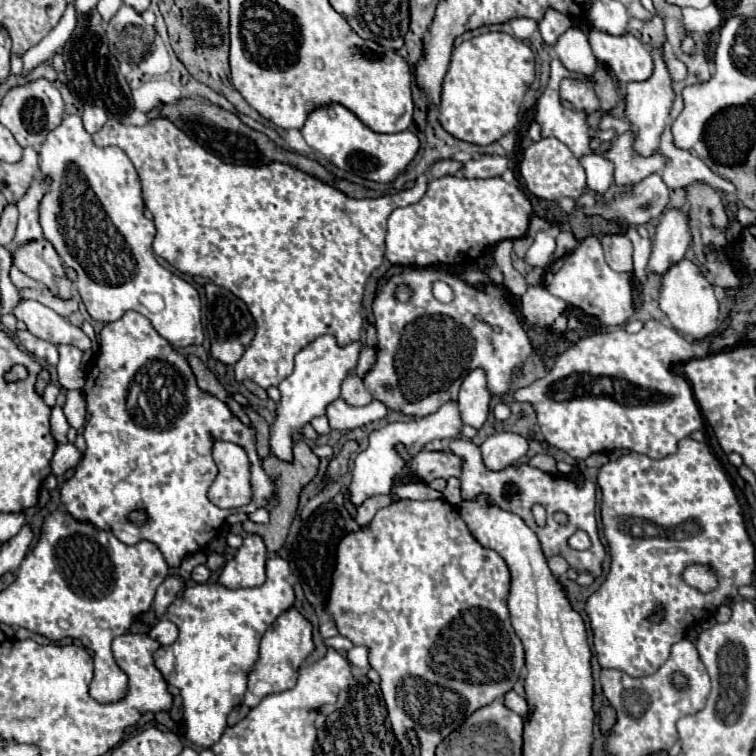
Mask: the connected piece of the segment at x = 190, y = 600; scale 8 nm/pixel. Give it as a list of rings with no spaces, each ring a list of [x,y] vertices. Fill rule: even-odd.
[[[273,556],[267,560],[267,580],[259,588],[245,588],[245,590],[227,590],[219,584],[195,584],[183,588],[175,602],[169,606],[165,618],[173,622],[179,630],[179,638],[171,646],[161,646],[155,652],[155,666],[163,674],[163,678],[179,688],[183,698],[183,726],[185,738],[197,746],[211,748],[223,730],[227,728],[229,712],[243,702],[243,694],[247,690],[247,670],[255,664],[259,656],[259,642],[265,630],[293,606],[295,594],[293,586],[289,584],[289,561]]]

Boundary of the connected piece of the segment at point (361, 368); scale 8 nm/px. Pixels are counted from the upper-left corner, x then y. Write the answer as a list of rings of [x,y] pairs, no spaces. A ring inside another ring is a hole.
[[[362,347],[359,360],[355,368],[355,373],[359,377],[364,377],[365,374],[372,368],[376,360],[376,351],[372,347]]]

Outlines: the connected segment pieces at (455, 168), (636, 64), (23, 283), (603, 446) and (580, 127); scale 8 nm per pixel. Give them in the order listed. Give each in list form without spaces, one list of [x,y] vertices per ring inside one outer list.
[[[441,160],[441,162],[435,162],[429,170],[431,178],[443,178],[443,176],[453,176],[457,172],[461,172],[463,164],[461,162],[455,162],[455,160]]]
[[[601,30],[589,32],[589,44],[597,60],[601,60],[619,84],[643,82],[653,74],[653,58],[647,46],[633,34],[609,36]]]
[[[17,266],[11,268],[11,282],[13,282],[19,290],[23,290],[23,288],[39,288],[39,286],[41,286],[41,284],[35,282],[33,278],[27,278]]]
[[[647,320],[637,334],[629,334],[619,328],[613,332],[583,336],[557,358],[545,378],[527,388],[515,390],[513,400],[531,402],[547,444],[565,450],[573,458],[585,460],[595,452],[609,450],[633,450],[649,458],[665,458],[677,450],[679,440],[703,428],[703,416],[693,390],[687,378],[677,374],[673,368],[685,360],[705,358],[707,354],[707,342],[687,342],[671,326],[665,326],[659,320]]]
[[[551,60],[551,80],[549,80],[549,86],[545,88],[543,96],[537,100],[537,106],[535,106],[535,122],[541,126],[541,136],[543,136],[543,138],[553,136],[553,138],[561,140],[563,144],[569,146],[569,150],[571,150],[577,158],[581,158],[581,156],[593,154],[593,150],[591,150],[591,140],[593,140],[593,138],[599,138],[601,144],[607,144],[607,142],[613,140],[615,132],[613,132],[613,130],[603,132],[603,130],[591,128],[589,122],[587,122],[587,116],[589,116],[589,114],[587,114],[585,110],[577,110],[577,108],[565,106],[565,104],[561,102],[561,98],[559,98],[559,84],[561,84],[563,78],[573,78],[573,80],[579,80],[579,82],[587,82],[587,80],[589,80],[589,78],[583,76],[583,74],[577,74],[577,72],[567,70],[559,60]]]

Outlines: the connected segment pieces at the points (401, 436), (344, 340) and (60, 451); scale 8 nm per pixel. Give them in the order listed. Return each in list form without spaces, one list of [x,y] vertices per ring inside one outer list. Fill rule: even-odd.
[[[447,402],[443,404],[437,412],[419,418],[419,420],[411,420],[411,422],[395,422],[395,424],[387,424],[379,430],[373,430],[369,434],[369,446],[367,450],[359,452],[359,456],[355,458],[355,468],[353,468],[353,478],[351,478],[351,496],[349,502],[357,508],[361,506],[367,498],[377,496],[377,494],[391,494],[393,482],[395,478],[401,476],[401,472],[407,468],[407,460],[403,456],[399,456],[397,446],[403,444],[403,448],[407,450],[409,458],[415,458],[417,452],[423,450],[423,446],[435,438],[439,440],[451,440],[459,436],[463,422],[459,422],[459,410],[455,406],[455,402]]]
[[[115,118],[107,120],[107,124],[93,134],[93,142],[97,146],[119,146],[127,156],[129,160],[133,162],[137,174],[139,174],[139,180],[141,180],[141,188],[143,188],[143,202],[145,206],[153,212],[153,218],[155,218],[155,228],[157,228],[157,236],[153,240],[153,250],[157,256],[161,256],[163,260],[167,260],[173,268],[177,268],[179,272],[183,274],[189,274],[189,276],[203,276],[203,278],[209,278],[213,284],[217,286],[223,286],[227,290],[231,290],[235,296],[239,296],[253,320],[255,320],[255,336],[251,340],[251,344],[245,348],[241,360],[235,364],[235,380],[237,382],[245,382],[245,380],[251,380],[255,384],[259,384],[261,388],[269,388],[269,386],[279,386],[279,382],[283,378],[287,378],[293,370],[293,358],[299,350],[303,350],[307,344],[311,344],[315,338],[323,336],[323,334],[331,334],[335,336],[337,344],[339,346],[347,346],[355,340],[361,338],[361,326],[363,326],[363,318],[361,318],[361,300],[363,300],[363,290],[365,290],[365,284],[371,276],[371,272],[375,268],[381,266],[383,262],[383,256],[385,256],[385,236],[387,236],[387,218],[389,214],[399,208],[399,206],[409,206],[409,204],[415,204],[423,198],[425,190],[427,190],[427,182],[429,182],[429,176],[419,176],[417,184],[411,188],[411,190],[403,190],[399,194],[393,194],[393,196],[381,196],[381,198],[365,198],[365,200],[355,200],[355,198],[349,198],[347,194],[335,190],[333,186],[325,184],[325,182],[319,182],[317,178],[293,168],[293,166],[287,166],[287,164],[281,164],[281,162],[273,162],[271,166],[233,166],[233,164],[225,164],[223,160],[219,160],[217,156],[213,156],[211,152],[203,150],[197,142],[191,142],[191,138],[187,138],[177,126],[173,126],[171,122],[159,118],[159,120],[149,120],[145,126],[127,126]]]
[[[69,442],[67,444],[59,444],[55,454],[53,454],[53,460],[51,460],[51,472],[55,476],[61,476],[69,468],[75,468],[77,462],[79,462],[79,450]]]

